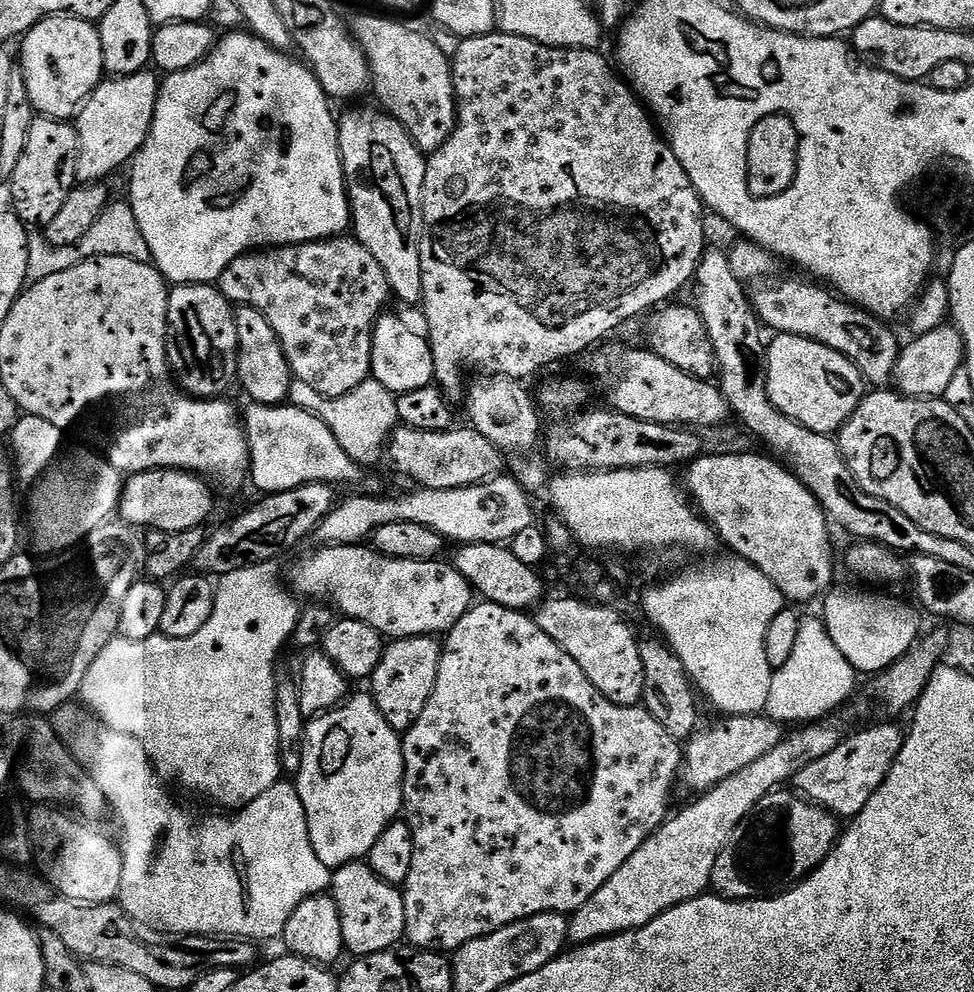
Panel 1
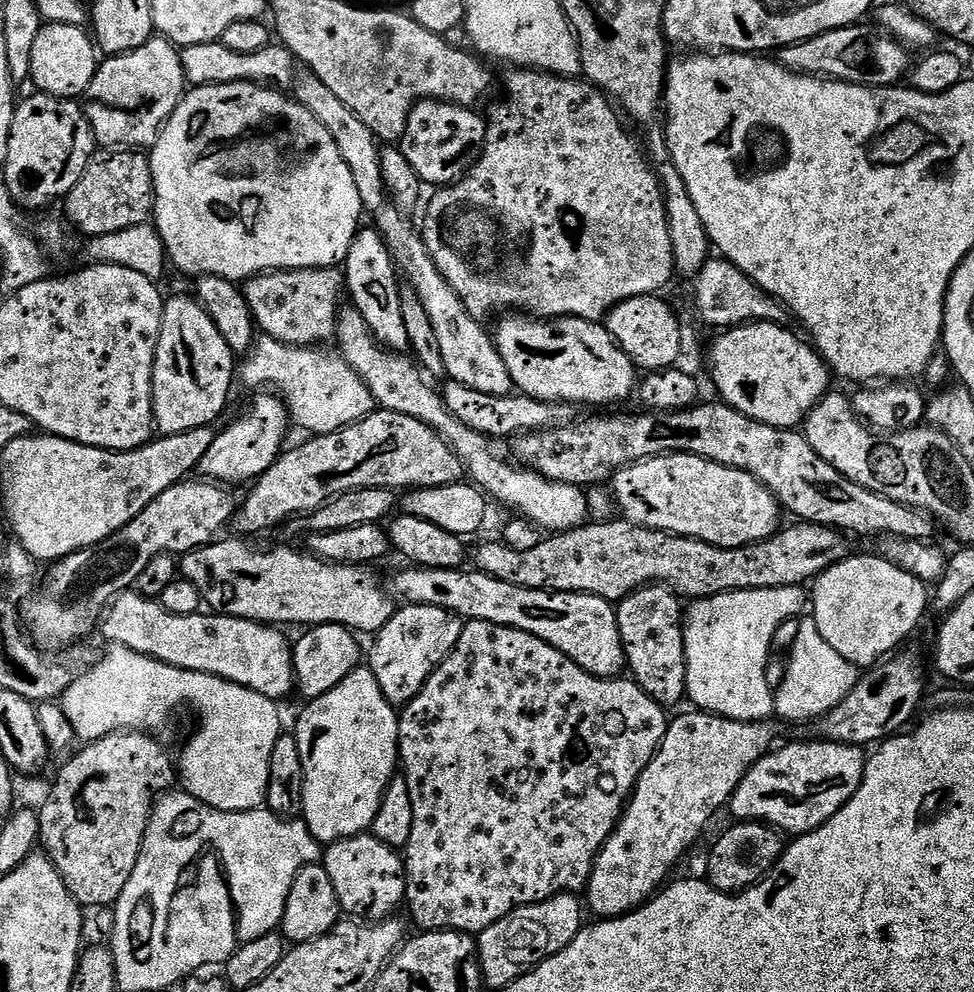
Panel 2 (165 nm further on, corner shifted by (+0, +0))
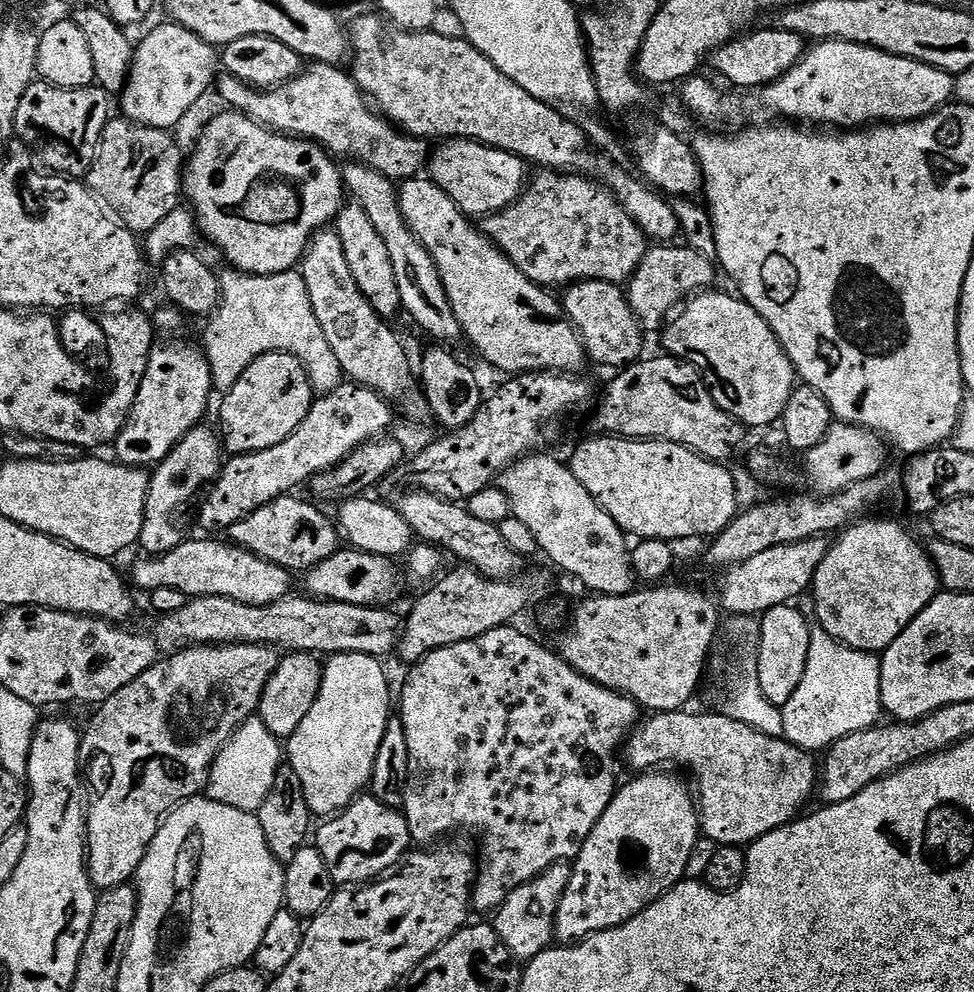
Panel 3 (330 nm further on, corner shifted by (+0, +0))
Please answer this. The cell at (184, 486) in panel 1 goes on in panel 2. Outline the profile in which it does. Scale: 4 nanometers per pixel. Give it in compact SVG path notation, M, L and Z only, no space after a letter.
M264 390L253 396L256 397L253 398L252 405L241 414L240 420L226 425L224 432L223 428L217 431L214 442L210 442L210 450L206 450L206 455L202 457L198 469L201 477L225 486L247 485L266 474L266 470L274 466L280 453L285 451L284 439L288 436L288 428L290 429L288 408L279 395L271 391Z

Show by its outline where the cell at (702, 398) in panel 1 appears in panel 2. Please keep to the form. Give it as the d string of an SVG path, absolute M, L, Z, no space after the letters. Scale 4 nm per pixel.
M508 314L497 328L494 339L513 385L535 400L579 404L616 404L638 388L638 369L616 345L603 323L573 316L529 318Z

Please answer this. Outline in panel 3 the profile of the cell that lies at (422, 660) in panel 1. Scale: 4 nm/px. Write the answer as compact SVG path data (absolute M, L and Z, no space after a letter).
M456 566L453 572L447 572L429 587L433 587L429 592L417 598L416 605L408 612L408 620L406 616L403 621L398 656L405 660L405 665L416 664L434 650L454 642L478 638L495 628L511 625L515 616L522 615L548 592L548 580L540 572L510 580L491 580L467 566Z

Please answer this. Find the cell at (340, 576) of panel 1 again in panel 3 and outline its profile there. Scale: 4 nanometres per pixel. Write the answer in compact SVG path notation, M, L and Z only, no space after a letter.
M188 538L170 554L140 558L144 560L138 561L133 566L132 576L130 575L131 583L135 587L137 584L138 587L145 588L145 593L148 594L162 586L167 586L170 590L182 590L182 594L189 598L221 596L234 598L234 602L242 602L250 606L266 606L293 591L294 576L287 568L258 558L254 553L238 548L223 539L204 539L208 540Z

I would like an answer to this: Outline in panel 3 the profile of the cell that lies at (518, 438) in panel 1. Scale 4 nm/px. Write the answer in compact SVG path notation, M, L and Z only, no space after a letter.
M348 162L343 165L342 179L347 195L356 204L362 206L362 210L366 210L366 215L370 217L370 223L374 225L374 230L378 230L378 234L386 246L386 251L390 253L390 266L394 266L394 282L398 282L398 298L400 299L401 309L405 313L408 311L409 318L422 331L429 332L436 339L433 341L448 342L444 340L461 339L460 323L458 318L454 318L454 306L450 306L450 298L446 298L446 290L442 286L442 278L438 274L438 266L434 266L434 258L430 258L426 246L422 246L422 242L418 242L418 238L409 230L402 218L400 194L397 185L390 178L378 174L372 168L367 168L365 164L355 162Z

